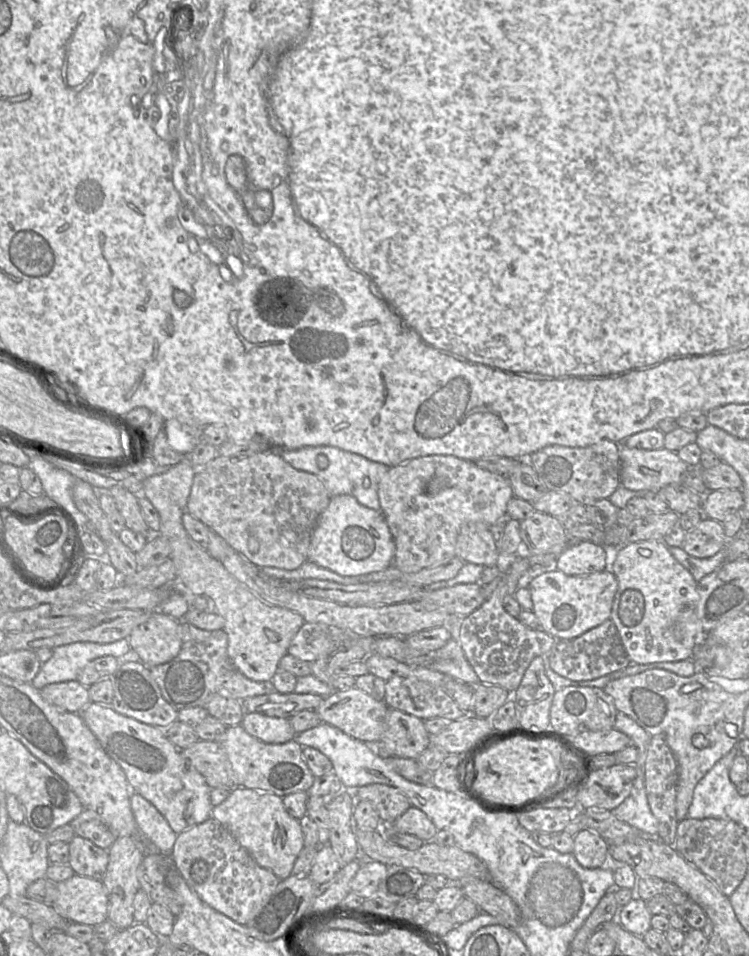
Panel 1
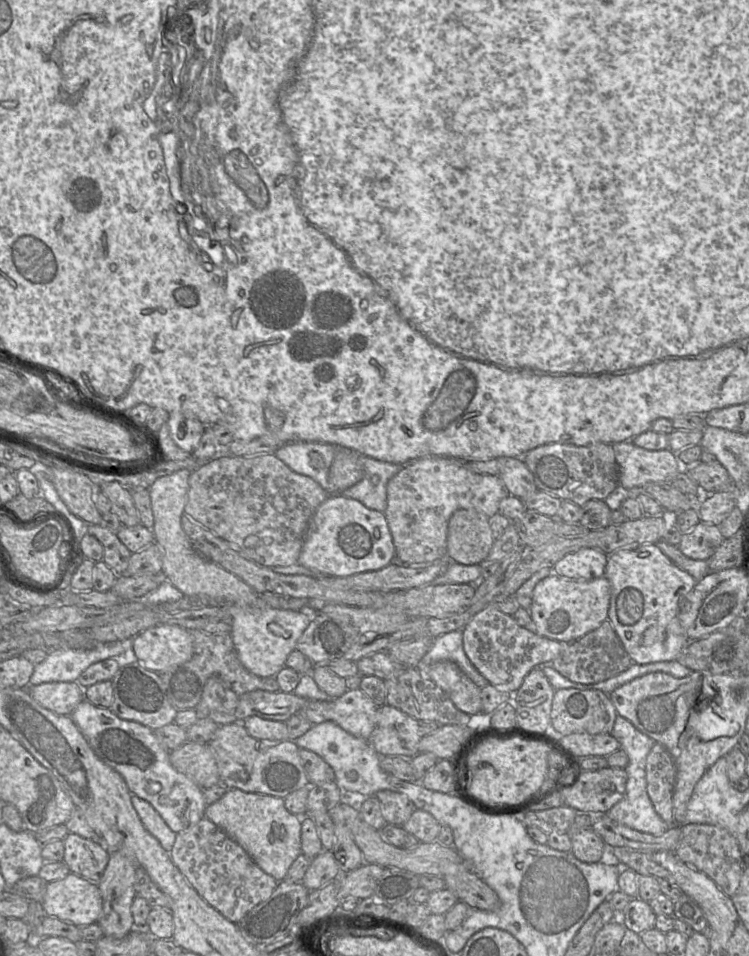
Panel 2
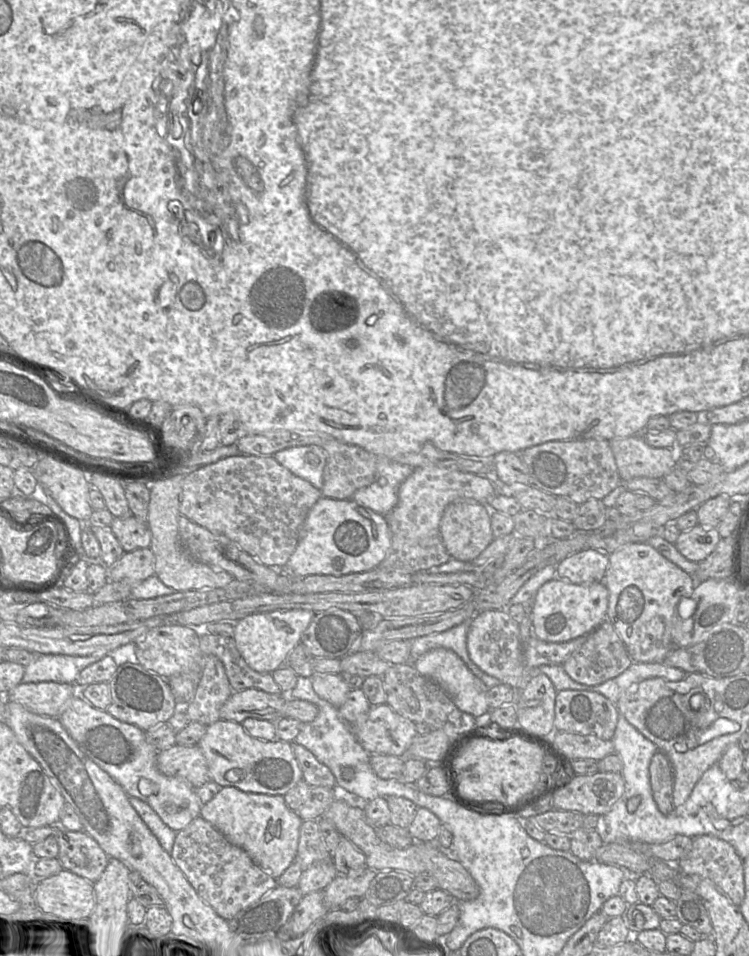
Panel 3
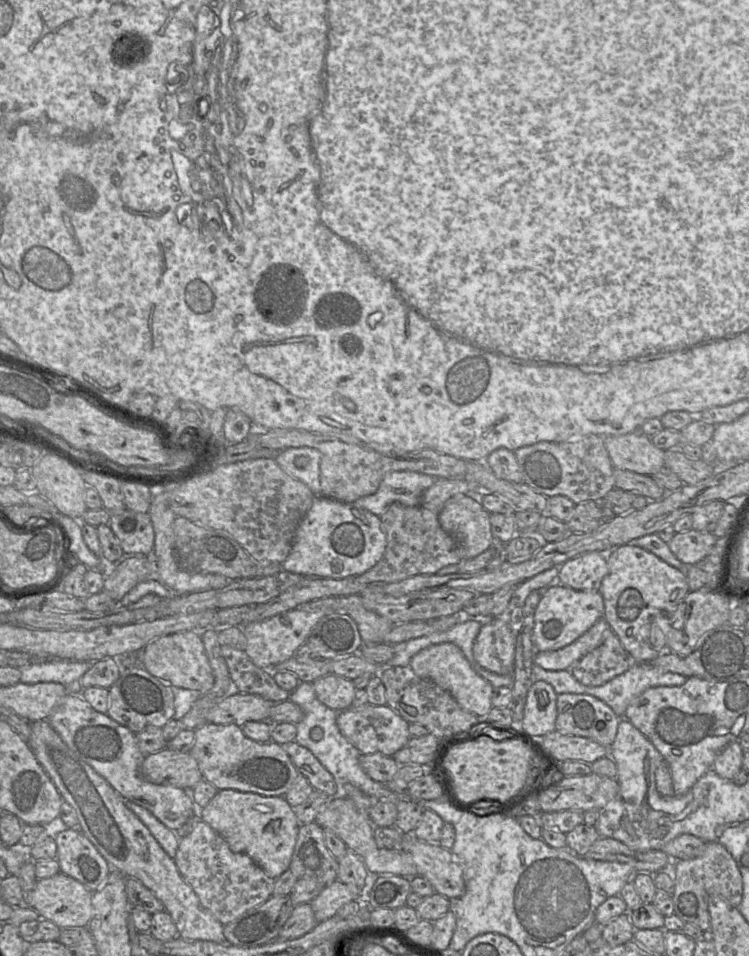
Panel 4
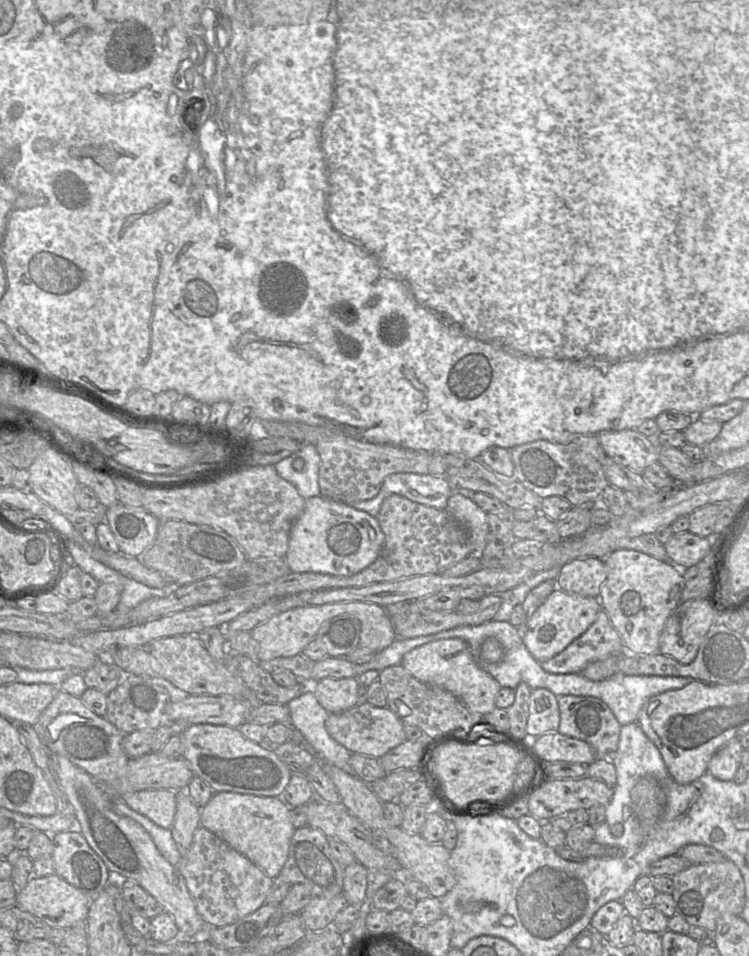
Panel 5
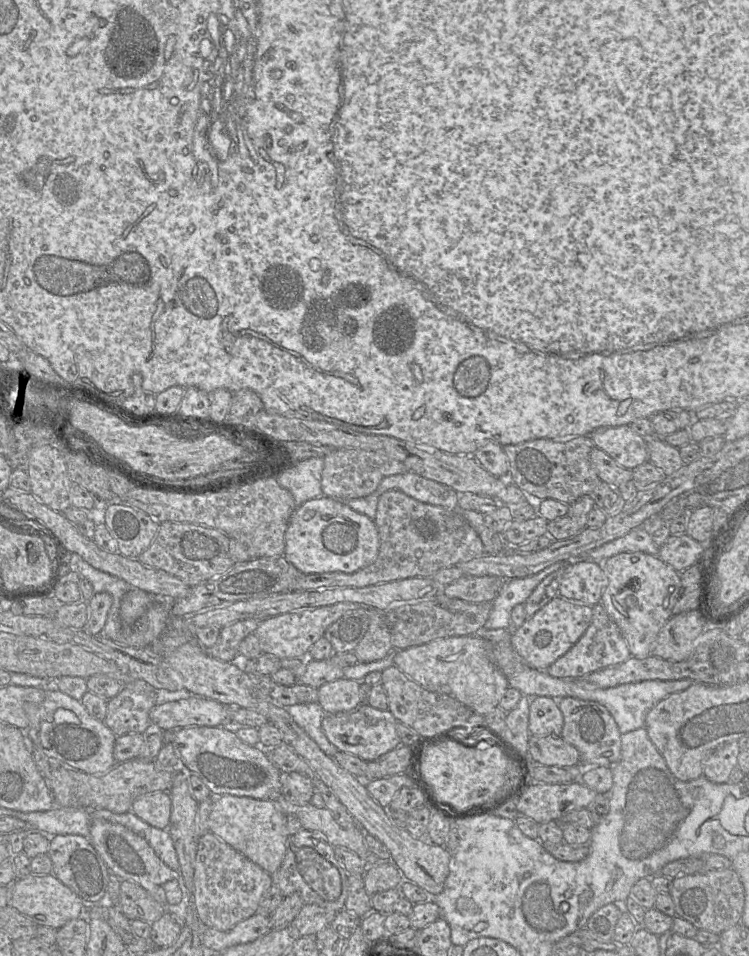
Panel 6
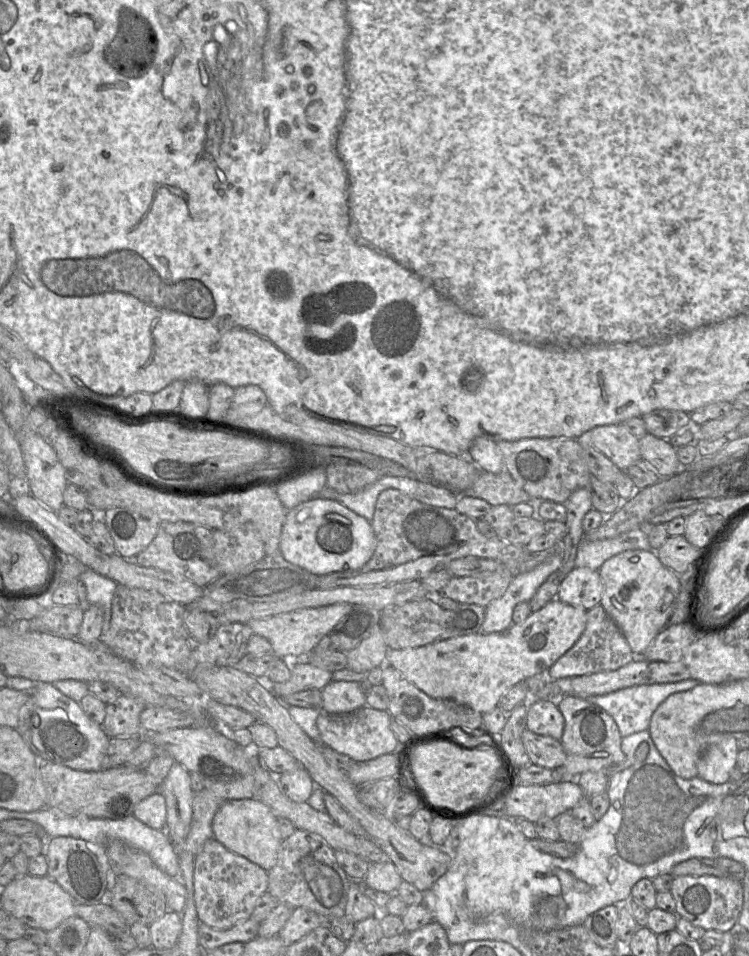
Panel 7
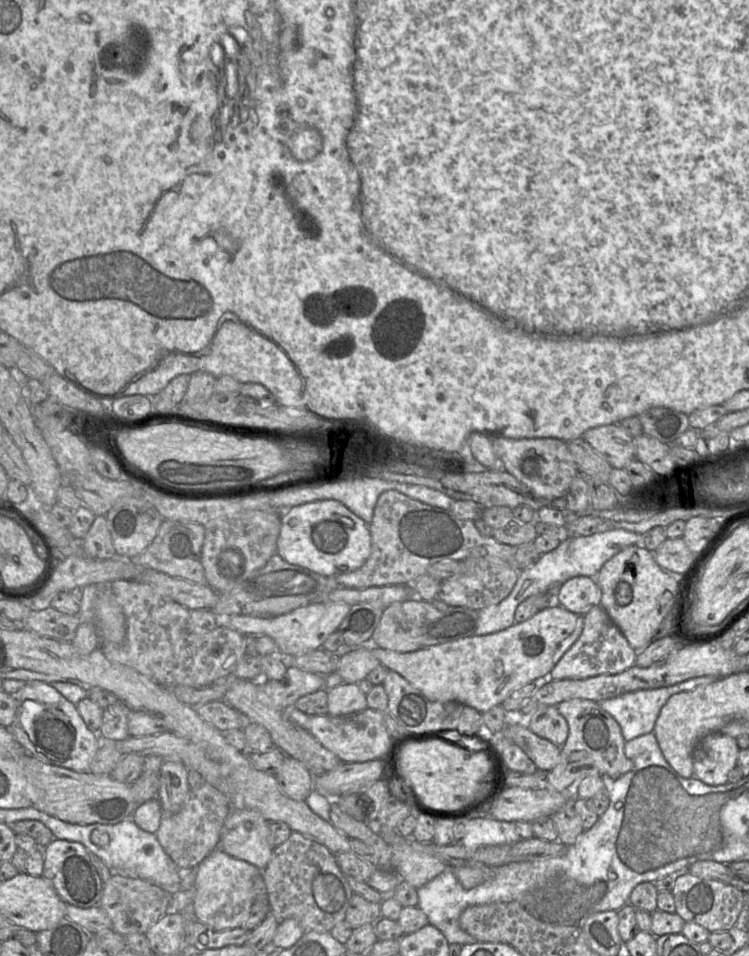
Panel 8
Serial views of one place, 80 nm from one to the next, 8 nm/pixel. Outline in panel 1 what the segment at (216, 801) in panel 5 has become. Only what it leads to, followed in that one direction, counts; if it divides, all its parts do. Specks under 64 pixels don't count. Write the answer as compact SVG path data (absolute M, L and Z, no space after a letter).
M235 787L224 802L212 808L211 817L232 834L259 866L273 872L281 881L291 875L295 860L304 848L304 837L300 820L286 812L282 797Z

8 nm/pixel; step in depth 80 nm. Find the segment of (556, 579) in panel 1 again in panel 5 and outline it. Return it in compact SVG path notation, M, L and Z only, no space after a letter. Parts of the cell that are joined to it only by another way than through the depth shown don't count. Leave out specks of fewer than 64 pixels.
M556 588L533 614L522 641L539 663L547 661L581 636L596 621L601 609L599 598L578 596Z

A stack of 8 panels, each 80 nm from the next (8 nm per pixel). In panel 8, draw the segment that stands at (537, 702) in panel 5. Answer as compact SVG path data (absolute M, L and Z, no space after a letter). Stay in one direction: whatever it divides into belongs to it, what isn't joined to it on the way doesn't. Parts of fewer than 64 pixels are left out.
M541 706L525 720L527 727L537 736L562 747L568 737L568 724L557 706Z

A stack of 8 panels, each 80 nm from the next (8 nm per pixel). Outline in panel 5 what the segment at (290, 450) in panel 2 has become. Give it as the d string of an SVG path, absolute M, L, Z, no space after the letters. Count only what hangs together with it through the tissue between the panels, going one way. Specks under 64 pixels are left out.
M302 444L298 451L273 466L278 475L293 484L298 493L307 500L320 495L320 464L321 458L316 446Z

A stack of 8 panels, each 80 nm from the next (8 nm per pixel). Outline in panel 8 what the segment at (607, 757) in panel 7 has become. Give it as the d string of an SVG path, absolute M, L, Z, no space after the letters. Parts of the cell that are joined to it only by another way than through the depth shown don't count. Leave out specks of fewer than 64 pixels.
M587 699L566 700L557 705L559 713L568 724L568 737L560 748L560 762L546 774L546 786L556 791L565 791L573 782L586 776L601 776L613 781L633 768L633 763L624 752L625 740L615 719Z

